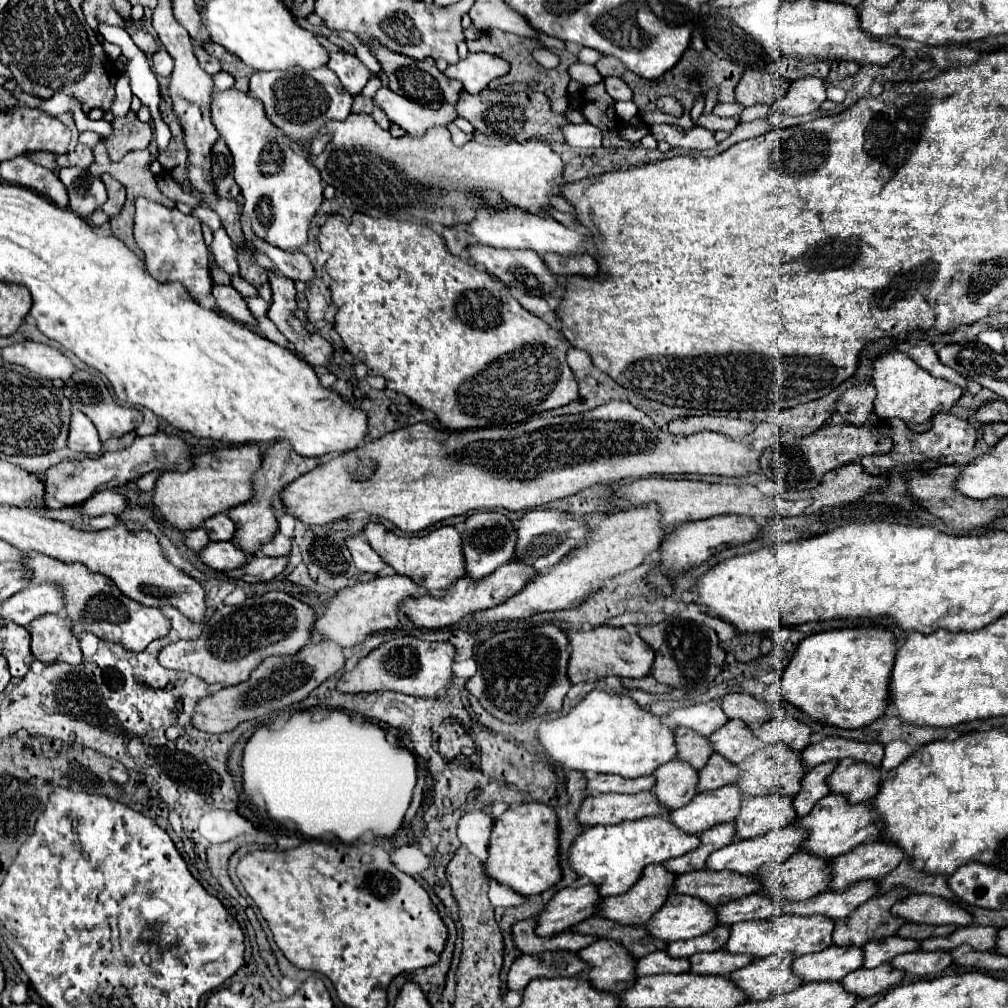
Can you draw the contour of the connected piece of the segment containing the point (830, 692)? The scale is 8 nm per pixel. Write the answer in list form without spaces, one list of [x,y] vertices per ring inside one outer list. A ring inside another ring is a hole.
[[[841,628],[807,636],[797,646],[791,662],[779,676],[779,696],[793,704],[797,710],[805,712],[815,722],[845,730],[869,726],[885,712],[885,706],[889,702],[889,676],[893,670],[895,652],[893,632],[887,628]]]

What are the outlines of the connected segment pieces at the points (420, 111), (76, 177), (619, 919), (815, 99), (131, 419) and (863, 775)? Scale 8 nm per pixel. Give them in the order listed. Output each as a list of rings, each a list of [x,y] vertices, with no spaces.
[[[379,88],[373,94],[375,106],[379,106],[387,118],[399,124],[411,136],[423,136],[433,126],[447,126],[457,118],[457,112],[451,104],[441,106],[439,110],[427,110],[409,98],[393,94],[389,88]]]
[[[61,168],[59,178],[69,192],[69,208],[81,218],[87,218],[105,204],[107,192],[103,182],[91,176],[87,170]]]
[[[651,864],[643,870],[641,878],[625,892],[625,894],[619,894],[619,896],[609,896],[609,898],[601,898],[597,902],[597,916],[601,918],[607,918],[611,922],[617,922],[617,924],[623,924],[623,926],[641,926],[647,918],[651,918],[651,914],[655,914],[661,904],[665,902],[667,894],[671,892],[671,878],[675,878],[675,874],[667,872],[661,864]]]
[[[801,78],[791,84],[787,94],[779,98],[773,108],[785,116],[799,116],[815,112],[823,102],[825,96],[825,84],[819,78]]]
[[[77,370],[65,382],[65,396],[69,398],[69,402],[71,402],[73,408],[81,410],[95,424],[101,442],[107,442],[109,438],[121,438],[123,434],[133,432],[143,422],[143,414],[137,408],[125,408],[125,406],[121,406],[121,404],[117,404],[113,400],[113,396],[109,394],[107,384],[97,374],[89,374],[85,370]]]
[[[843,758],[833,774],[827,778],[827,786],[831,794],[843,794],[849,804],[859,804],[875,796],[879,780],[879,768],[853,762],[851,758]]]

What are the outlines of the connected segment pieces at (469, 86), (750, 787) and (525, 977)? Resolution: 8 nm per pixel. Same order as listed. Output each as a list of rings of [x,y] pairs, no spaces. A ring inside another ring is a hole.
[[[487,52],[469,54],[457,64],[449,64],[445,70],[447,78],[455,78],[463,84],[463,90],[469,94],[479,94],[487,88],[493,78],[507,74],[509,64],[503,58],[497,58]]]
[[[785,744],[765,746],[751,754],[751,758],[745,758],[741,764],[741,776],[737,780],[737,786],[743,796],[763,796],[763,794],[785,794],[793,796],[799,792],[799,784],[807,768],[801,764],[801,756],[789,750]]]
[[[573,952],[519,956],[507,974],[507,988],[513,992],[521,992],[533,978],[577,976],[583,970],[587,970],[587,966]]]

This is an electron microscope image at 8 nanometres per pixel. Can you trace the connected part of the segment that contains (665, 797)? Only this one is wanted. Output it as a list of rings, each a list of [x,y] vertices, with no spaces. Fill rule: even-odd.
[[[671,760],[659,766],[653,772],[653,776],[655,776],[655,786],[651,788],[651,792],[665,810],[681,808],[695,796],[697,770],[693,770],[685,762]]]

